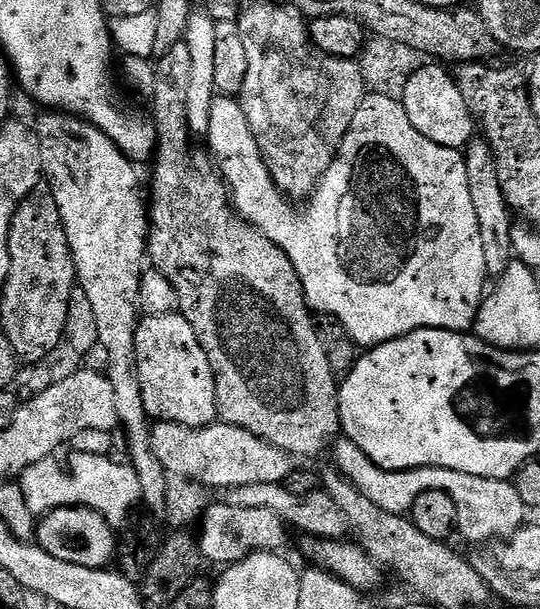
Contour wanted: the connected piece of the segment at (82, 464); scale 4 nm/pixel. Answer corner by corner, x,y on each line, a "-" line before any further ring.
68,451
67,456
56,454
41,458
41,462
33,462
18,477
17,483
25,496
25,502
29,502
29,508
32,512
46,514
53,511
56,506
65,508
91,508
98,512
100,516
107,519
113,526
120,526
127,520
127,515
131,512
131,507
141,500
141,482
137,482
137,474
130,463
123,462
118,464
117,461
111,460
110,455
94,456
93,454
81,454
80,452

